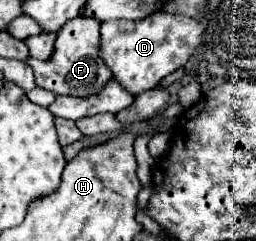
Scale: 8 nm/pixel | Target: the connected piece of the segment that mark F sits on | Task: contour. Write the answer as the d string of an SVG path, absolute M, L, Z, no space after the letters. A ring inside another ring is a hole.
M75 17L59 29L55 39L55 53L51 53L51 61L39 61L29 57L25 63L35 73L35 83L49 89L55 95L77 95L85 97L101 91L101 87L111 79L111 71L103 65L99 57L99 21L87 17Z

